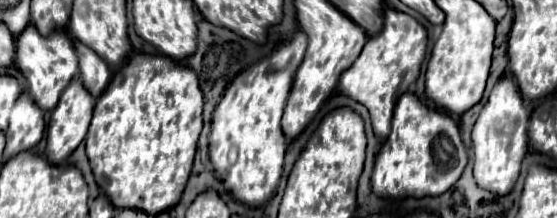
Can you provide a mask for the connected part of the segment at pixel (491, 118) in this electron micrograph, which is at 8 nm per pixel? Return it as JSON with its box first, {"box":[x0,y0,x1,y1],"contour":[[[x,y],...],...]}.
{"box":[472,77,530,197],"contour":[[[508,77],[500,79],[488,97],[488,103],[482,107],[472,131],[474,179],[478,187],[500,197],[508,195],[514,189],[514,183],[520,175],[520,163],[528,153],[528,119],[530,115],[524,109],[522,97],[518,97],[518,87],[514,85],[514,81]]]}

